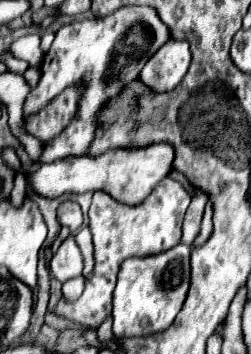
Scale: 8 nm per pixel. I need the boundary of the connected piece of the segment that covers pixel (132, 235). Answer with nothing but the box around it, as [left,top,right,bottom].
[54,178,190,328]

